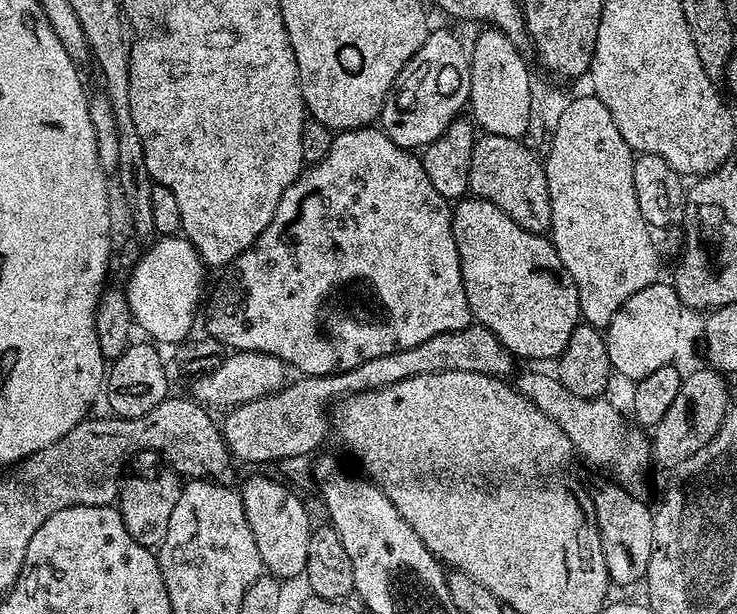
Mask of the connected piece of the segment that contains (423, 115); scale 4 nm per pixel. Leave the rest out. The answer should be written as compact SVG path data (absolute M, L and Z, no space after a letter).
M440 28L437 30L429 31L426 42L423 46L419 48L410 58L410 62L406 62L406 66L398 74L398 78L393 82L392 89L388 92L388 96L384 100L384 105L380 111L378 117L379 127L388 135L390 142L394 142L398 146L409 150L424 150L427 148L428 144L434 142L436 138L443 134L448 126L456 120L457 117L461 115L468 108L468 95L470 94L470 52L458 37L452 32L447 32L446 29Z

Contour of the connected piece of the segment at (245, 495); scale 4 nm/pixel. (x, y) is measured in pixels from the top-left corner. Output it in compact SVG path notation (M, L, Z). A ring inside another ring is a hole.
M252 476L245 482L244 488L239 489L239 494L246 510L246 522L250 522L250 531L254 533L254 543L258 545L258 554L265 569L287 582L295 576L304 576L314 524L308 521L308 512L300 501L303 499L287 483L277 480L268 476Z

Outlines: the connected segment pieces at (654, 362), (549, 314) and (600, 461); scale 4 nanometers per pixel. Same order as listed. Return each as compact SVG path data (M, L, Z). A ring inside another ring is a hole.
M658 280L644 287L627 300L606 329L604 337L613 371L635 382L668 364L679 362L684 368L695 365L704 322L705 317L701 313L687 312L671 283Z
M469 195L452 208L454 242L458 246L458 258L462 270L462 282L466 290L466 302L472 311L475 323L488 328L512 352L513 357L524 360L555 361L566 350L570 334L582 322L578 290L562 266L556 247L547 235L528 232L506 213L490 202Z
M524 372L520 377L518 376L514 380L516 391L521 392L527 400L532 400L534 406L538 406L538 410L542 410L550 419L558 422L558 426L562 426L566 438L570 438L573 449L579 455L581 452L594 467L604 471L601 473L607 474L617 484L627 488L629 492L633 494L640 492L639 488L643 486L644 479L648 476L648 467L653 467L654 457L649 437L643 436L640 433L643 431L635 423L627 424L623 414L608 401L608 398L582 398L578 394L570 394L566 386L562 386L562 382L555 375L547 376L544 372Z

